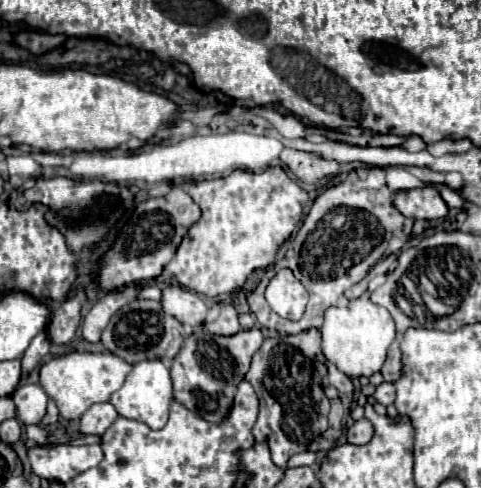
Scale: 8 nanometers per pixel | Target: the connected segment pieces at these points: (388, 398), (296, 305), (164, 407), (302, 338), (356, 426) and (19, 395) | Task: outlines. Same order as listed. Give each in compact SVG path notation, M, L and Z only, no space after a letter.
M383 382L383 384L377 386L377 390L375 390L373 396L375 396L375 400L377 400L379 404L389 406L389 404L395 400L395 386L389 384L389 382Z
M283 268L271 278L265 298L281 318L297 320L305 312L307 290L301 286L301 282L297 282L289 268Z
M143 360L133 364L133 370L125 378L125 384L111 396L111 404L119 416L147 424L151 430L159 430L167 424L169 402L173 398L169 368L161 360Z
M309 328L295 336L273 336L263 342L251 360L251 368L245 374L269 410L269 428L275 434L275 440L281 452L271 452L271 458L277 466L285 468L287 460L297 452L319 452L335 446L341 430L335 430L327 424L327 414L331 400L323 390L323 372L325 358L321 352L321 332Z
M365 418L353 422L353 426L347 430L347 440L353 444L367 444L373 438L373 424Z
M23 384L11 394L11 398L23 424L39 424L47 414L47 394L39 384Z

